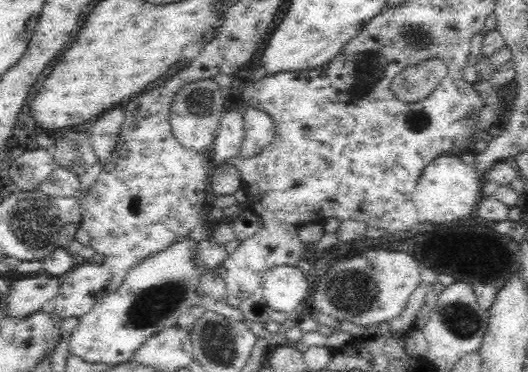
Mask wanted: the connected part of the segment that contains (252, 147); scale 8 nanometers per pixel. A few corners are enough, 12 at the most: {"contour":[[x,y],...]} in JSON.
{"contour":[[258,103],[244,110],[241,153],[254,156],[274,138],[274,117]]}

